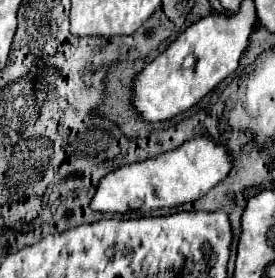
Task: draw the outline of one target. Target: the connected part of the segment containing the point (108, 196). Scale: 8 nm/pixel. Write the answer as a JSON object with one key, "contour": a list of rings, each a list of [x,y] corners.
{"contour":[[[198,136],[184,142],[176,150],[120,166],[106,174],[98,182],[90,210],[126,214],[132,210],[156,210],[194,202],[202,198],[210,188],[214,188],[214,184],[218,184],[218,180],[222,180],[226,172],[230,172],[230,154],[226,152],[226,148],[214,144],[214,140],[210,138]]]}

